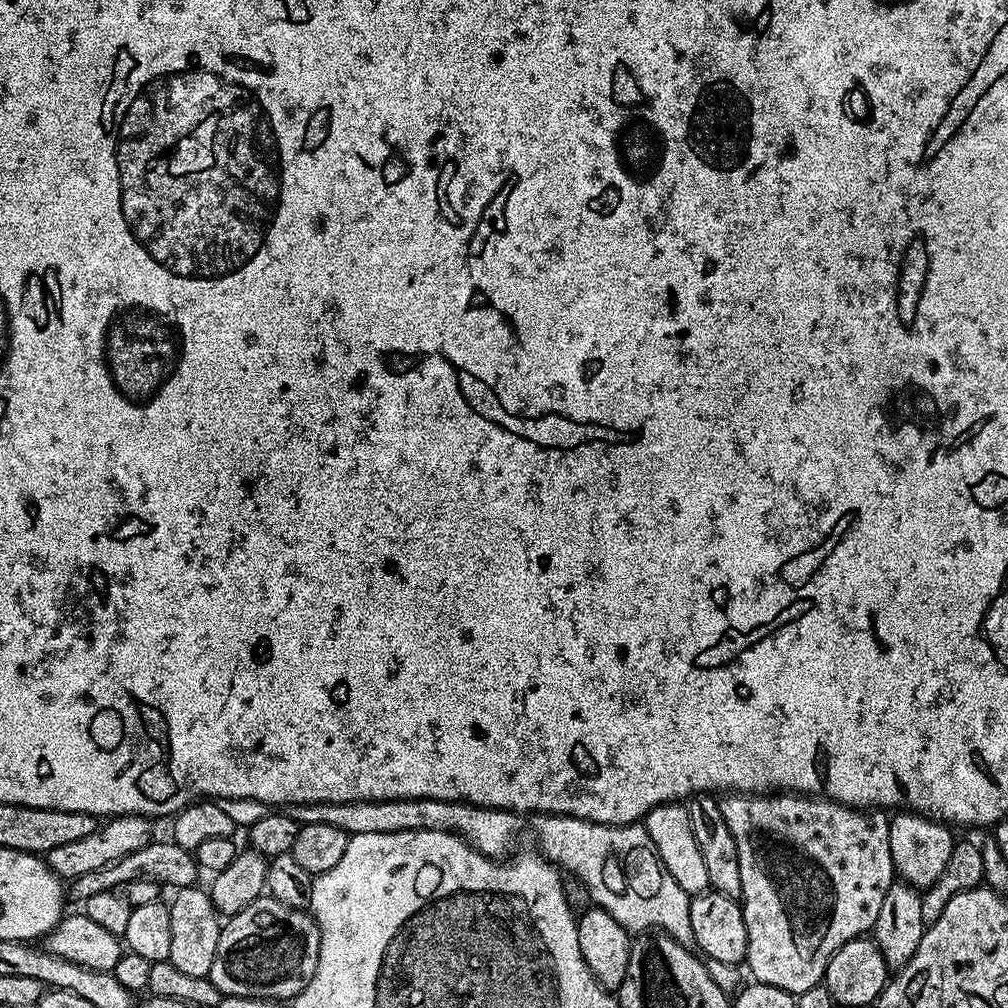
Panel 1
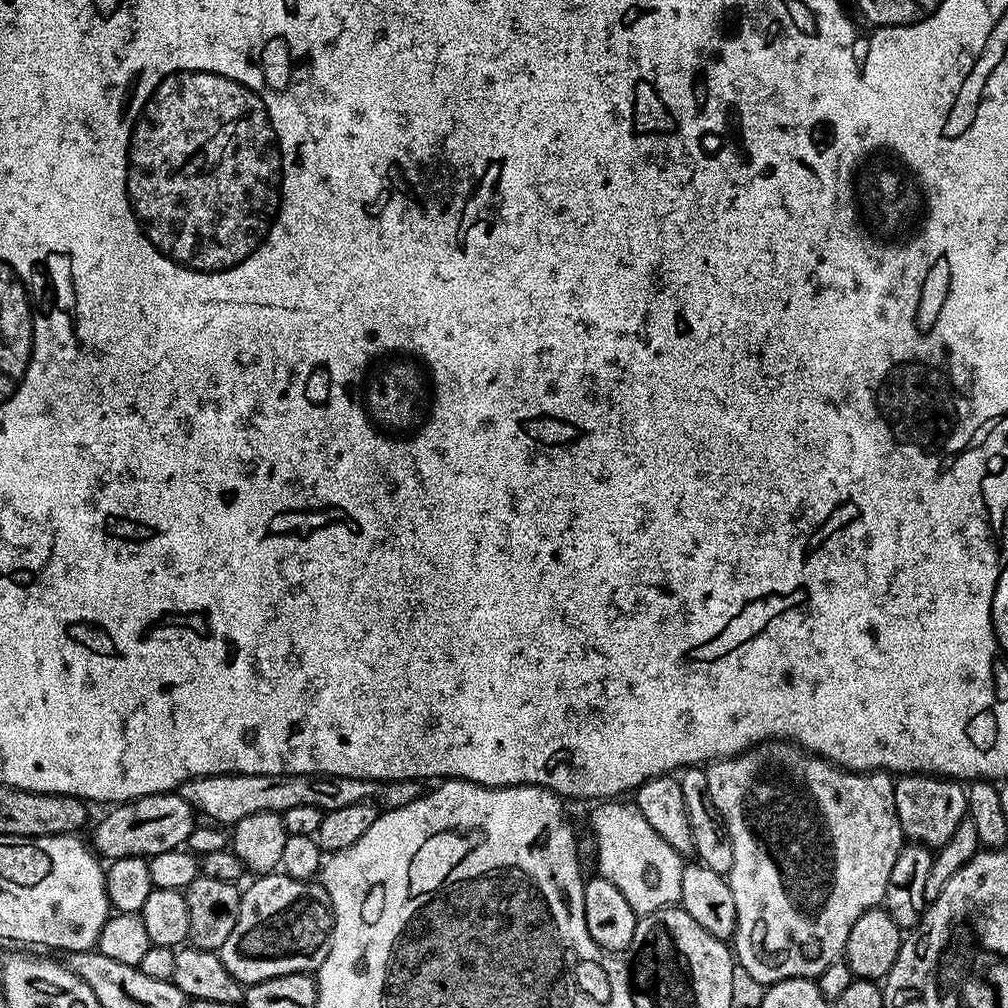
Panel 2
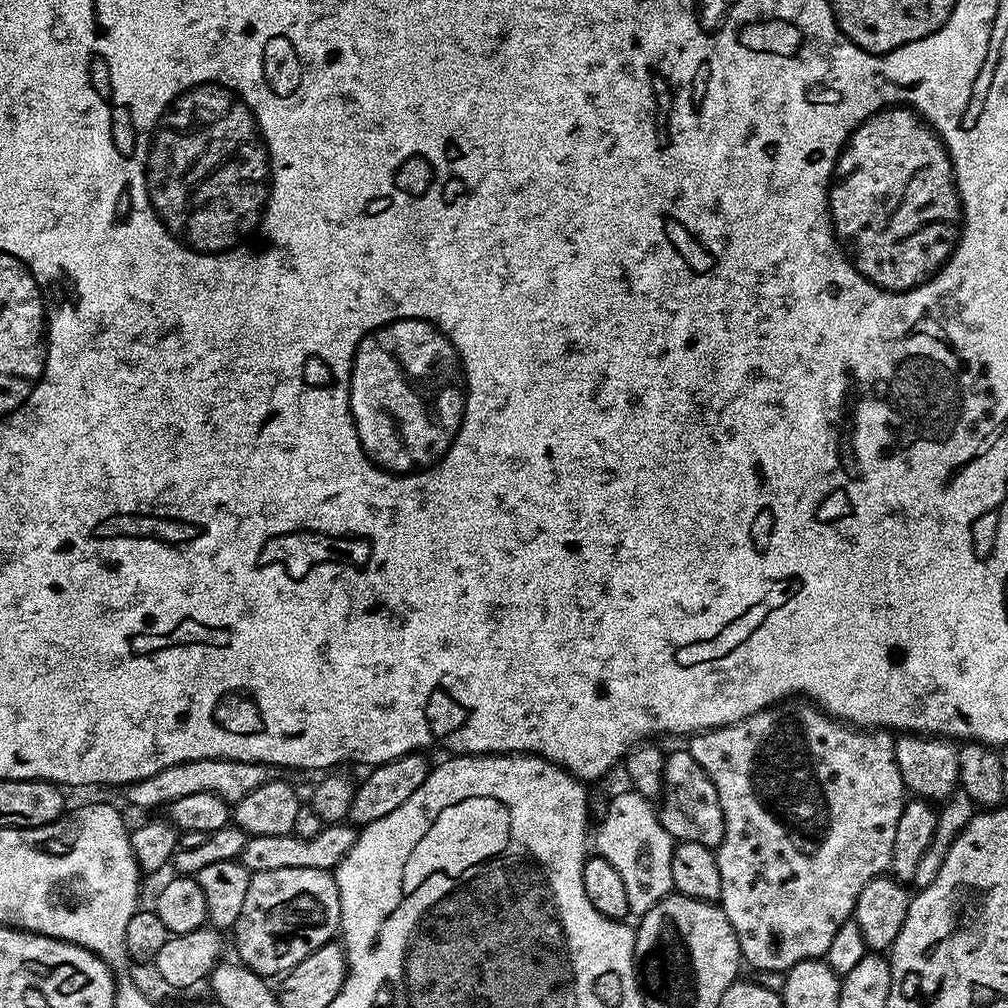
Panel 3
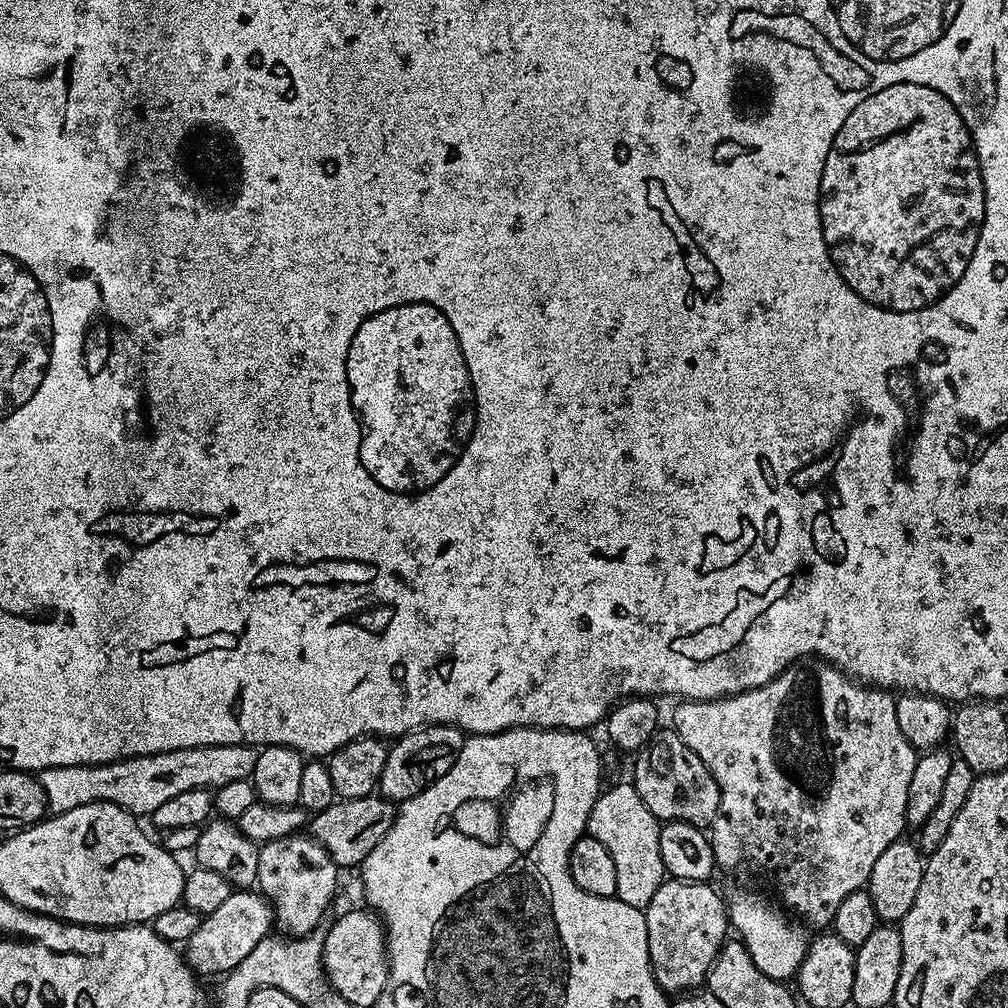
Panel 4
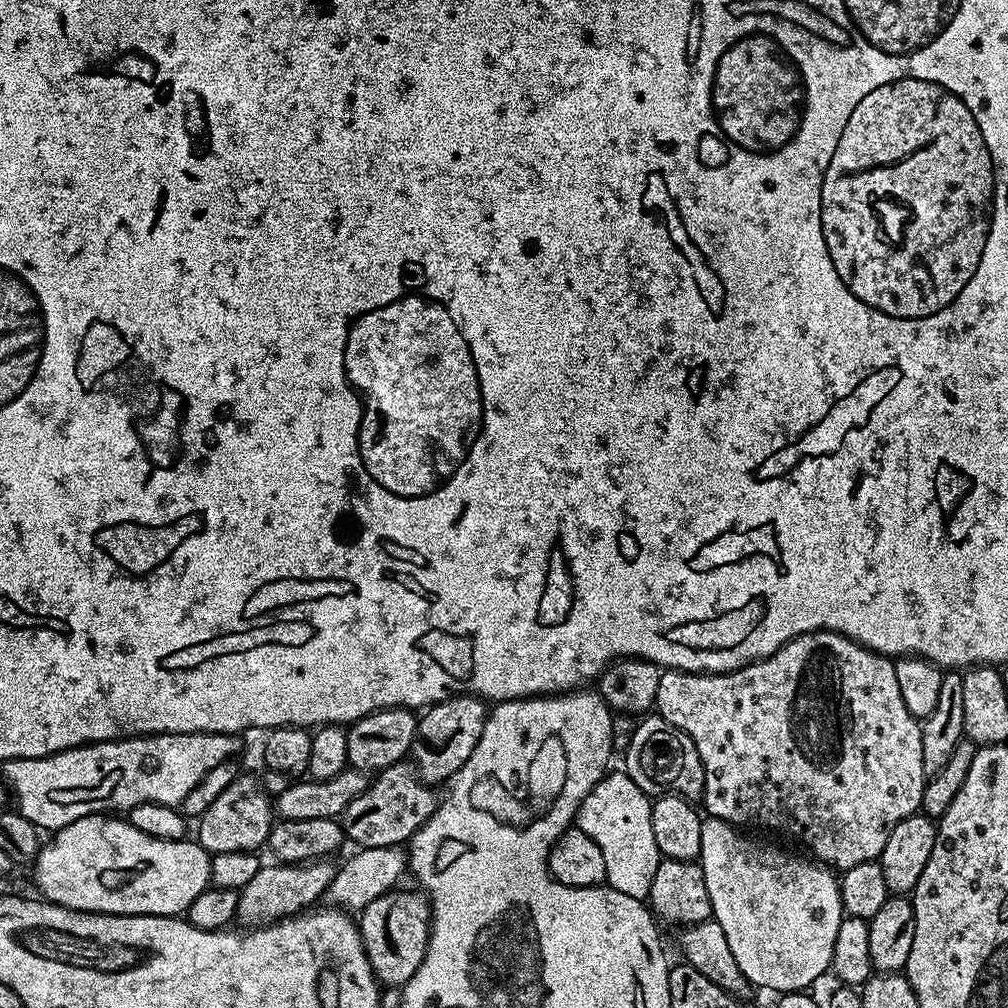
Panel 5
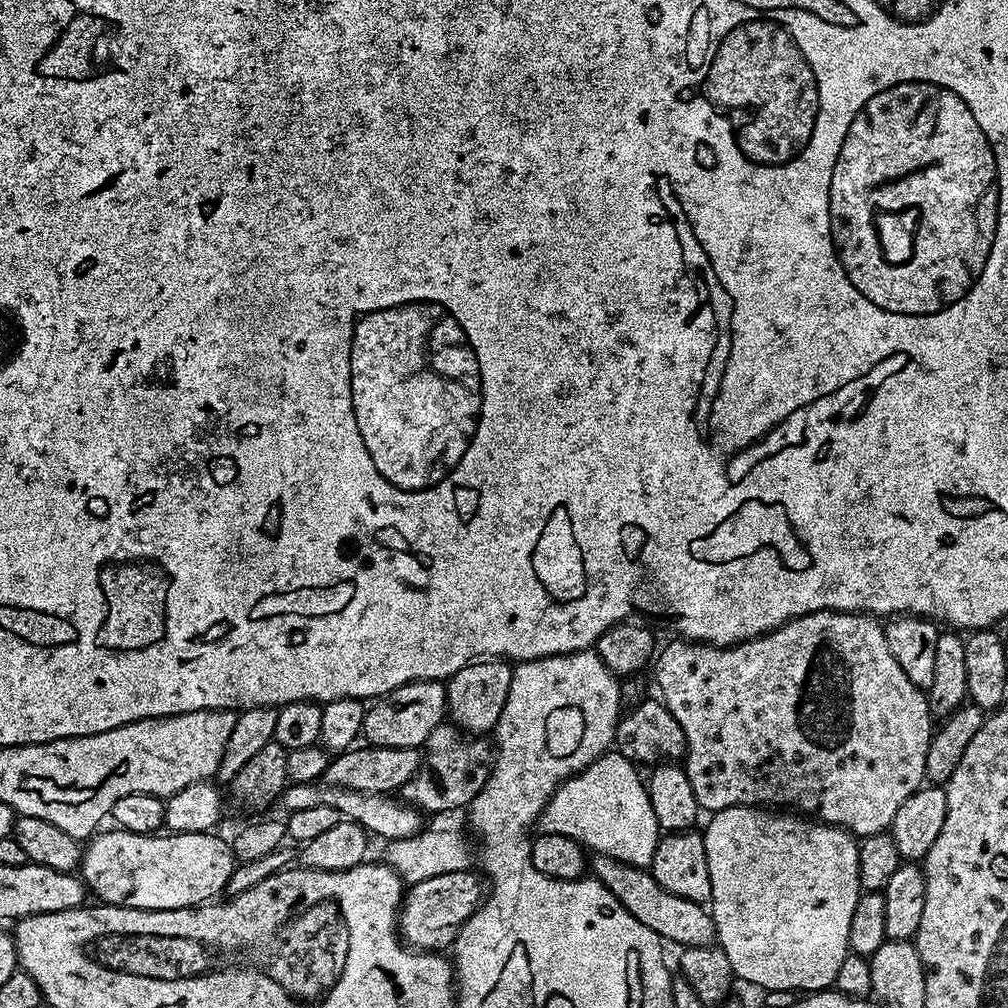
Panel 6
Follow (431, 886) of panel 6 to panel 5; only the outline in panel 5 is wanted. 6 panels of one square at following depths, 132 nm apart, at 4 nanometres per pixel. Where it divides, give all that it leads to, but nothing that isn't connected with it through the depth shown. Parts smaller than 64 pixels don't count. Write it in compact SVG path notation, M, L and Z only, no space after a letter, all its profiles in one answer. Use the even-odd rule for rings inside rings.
M391 890L374 898L358 916L360 937L364 940L364 949L377 981L381 985L399 989L422 966L422 958L428 949L428 936L432 933L432 910L427 895L423 891L400 892Z

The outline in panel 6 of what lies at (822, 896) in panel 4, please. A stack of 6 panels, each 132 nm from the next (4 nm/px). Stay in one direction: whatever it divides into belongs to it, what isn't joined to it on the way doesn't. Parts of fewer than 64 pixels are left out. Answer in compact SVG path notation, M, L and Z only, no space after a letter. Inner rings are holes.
M811 612L753 640L743 640L741 644L717 646L687 638L675 639L665 648L663 645L655 657L656 684L660 687L659 695L663 704L668 707L670 714L674 714L678 726L682 726L684 731L688 743L686 771L690 786L694 786L694 798L705 813L721 812L727 808L775 806L780 810L815 814L823 823L844 828L853 836L863 838L888 832L902 802L906 802L906 798L910 798L910 794L917 792L925 783L926 750L932 741L934 717L928 709L927 695L914 686L910 678L906 678L902 666L898 666L898 658L890 654L890 646L886 646L884 624L879 619L858 612Z

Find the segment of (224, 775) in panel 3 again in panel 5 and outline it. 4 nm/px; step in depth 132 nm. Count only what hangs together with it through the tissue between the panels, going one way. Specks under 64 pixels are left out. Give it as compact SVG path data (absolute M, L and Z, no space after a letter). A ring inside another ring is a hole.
M162 732L159 734L153 734L150 736L133 736L131 738L125 738L123 740L106 740L103 742L97 742L95 744L83 744L80 748L68 748L64 752L55 752L53 756L43 756L42 758L22 758L21 760L10 760L7 761L3 765L4 768L4 776L8 781L6 781L7 787L11 789L11 791L14 793L14 804L16 800L15 807L20 811L21 814L24 815L25 818L32 824L35 824L37 828L41 830L55 830L57 828L64 828L66 827L70 822L74 822L78 818L82 818L83 816L94 816L97 814L108 814L111 813L113 810L120 810L116 808L123 808L123 810L129 810L136 806L138 806L140 803L158 803L163 805L171 805L171 806L180 806L183 805L184 799L186 798L186 794L190 794L190 790L194 790L194 786L198 786L198 782L202 782L202 778L206 778L206 774L210 774L210 770L214 770L214 766L218 766L219 764L226 764L229 763L233 759L232 755L235 754L236 751L239 750L240 744L235 735L229 734L227 732Z

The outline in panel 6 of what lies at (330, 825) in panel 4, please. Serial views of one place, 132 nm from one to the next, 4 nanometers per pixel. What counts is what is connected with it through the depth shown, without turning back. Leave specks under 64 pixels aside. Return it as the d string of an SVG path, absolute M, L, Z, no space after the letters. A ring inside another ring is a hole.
M451 722L439 724L430 734L419 770L402 790L403 799L424 814L467 809L482 786L486 786L495 765L496 750L491 739L480 734L465 734Z

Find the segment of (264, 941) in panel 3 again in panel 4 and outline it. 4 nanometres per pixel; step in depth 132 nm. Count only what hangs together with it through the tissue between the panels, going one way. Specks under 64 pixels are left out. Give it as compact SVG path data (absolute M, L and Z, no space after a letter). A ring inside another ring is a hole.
M297 834L259 845L258 891L272 906L274 924L289 937L310 935L321 927L324 915L336 896L336 863L318 841L307 834Z

